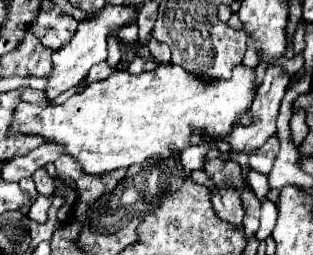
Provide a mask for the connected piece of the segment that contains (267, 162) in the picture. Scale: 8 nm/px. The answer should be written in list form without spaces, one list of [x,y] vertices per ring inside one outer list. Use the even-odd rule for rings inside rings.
[[[273,135],[261,149],[255,149],[249,155],[249,165],[253,171],[259,171],[263,175],[267,175],[273,167],[273,155],[277,153],[277,137]]]

